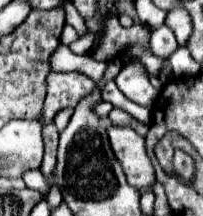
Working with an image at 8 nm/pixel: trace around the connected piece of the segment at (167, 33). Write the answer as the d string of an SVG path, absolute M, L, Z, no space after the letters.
M161 26L161 28L153 30L153 34L151 34L151 52L157 58L167 60L177 48L179 48L179 44L177 44L173 32L167 26Z

